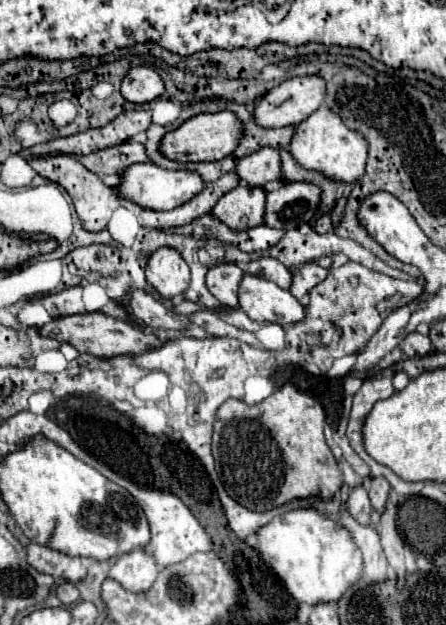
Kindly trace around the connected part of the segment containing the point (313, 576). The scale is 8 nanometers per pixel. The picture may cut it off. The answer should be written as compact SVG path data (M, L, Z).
M302 508L272 520L258 532L258 540L264 562L274 568L298 602L310 606L338 602L362 578L362 552L350 534L314 510Z

